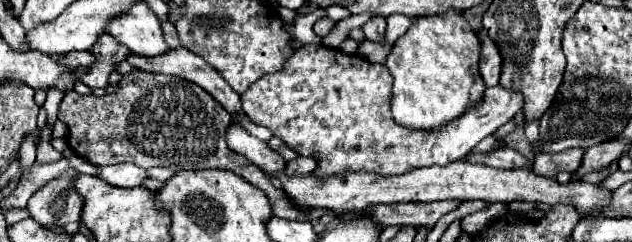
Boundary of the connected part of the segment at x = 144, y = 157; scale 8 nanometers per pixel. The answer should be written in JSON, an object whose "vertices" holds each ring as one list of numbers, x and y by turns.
{"vertices":[[133,71,121,79,117,91,103,97,65,91,59,119,69,129,67,143,73,153,97,167,131,161,143,169,225,169,259,187,271,201,275,217,291,221,313,221,329,213,323,209,307,213,295,209,285,191,275,187,257,165,251,165,251,161,247,161,243,155,229,149,225,135,231,125,231,115,227,115,227,111,205,89,191,81,161,73]]}

